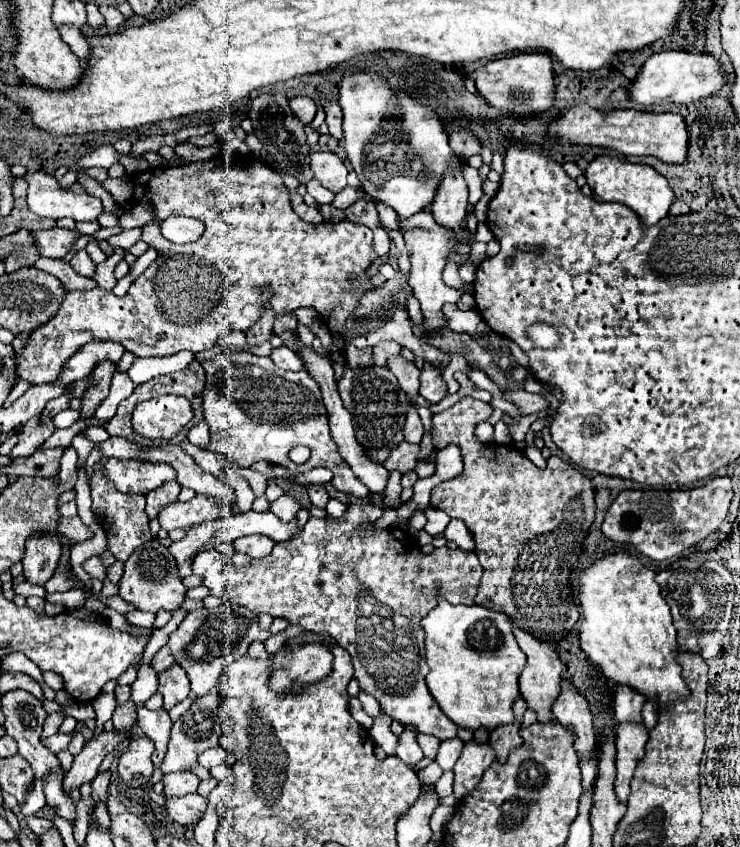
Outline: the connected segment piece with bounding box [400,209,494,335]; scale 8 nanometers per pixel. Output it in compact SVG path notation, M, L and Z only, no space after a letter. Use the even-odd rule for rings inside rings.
M424 209L424 211L420 211L418 215L412 215L412 217L408 217L408 219L400 219L400 225L402 225L402 231L404 231L402 235L404 235L406 249L408 249L408 253L410 253L410 263L412 263L412 269L410 269L410 281L408 281L408 285L412 287L412 293L416 295L416 299L418 299L418 301L420 301L420 305L422 305L422 315L424 315L424 319L422 319L422 331L424 331L426 335L430 335L430 333L436 333L436 331L440 331L440 329L448 327L448 319L446 319L446 315L442 313L442 307L444 307L448 301L460 301L460 297L464 295L462 291L456 291L456 289L448 287L448 285L442 281L442 269L444 269L444 265L447 263L448 255L450 255L452 251L458 251L458 253L464 255L464 261L462 264L471 263L470 243L472 243L472 241L485 241L488 243L494 238L494 235L490 231L487 223L479 223L477 225L475 238L464 243L464 245L456 245L456 241L454 241L454 233L452 233L450 229L446 229L446 227L438 225L438 223L434 221L434 217L432 217L432 213L430 213L428 209Z

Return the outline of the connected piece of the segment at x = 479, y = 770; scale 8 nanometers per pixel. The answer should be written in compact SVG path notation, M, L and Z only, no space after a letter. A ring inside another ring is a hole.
M468 741L464 745L464 751L454 765L454 797L458 801L466 799L476 789L484 771L492 765L494 759L496 755L486 743L478 745L474 741Z

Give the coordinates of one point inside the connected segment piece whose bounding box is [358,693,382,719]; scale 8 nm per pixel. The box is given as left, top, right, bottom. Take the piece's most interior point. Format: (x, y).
(370, 705)

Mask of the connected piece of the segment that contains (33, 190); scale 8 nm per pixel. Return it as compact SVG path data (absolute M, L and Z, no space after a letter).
M28 173L28 205L40 217L62 219L70 217L74 221L98 221L102 213L100 201L84 193L80 185L62 189L58 181L44 173Z

